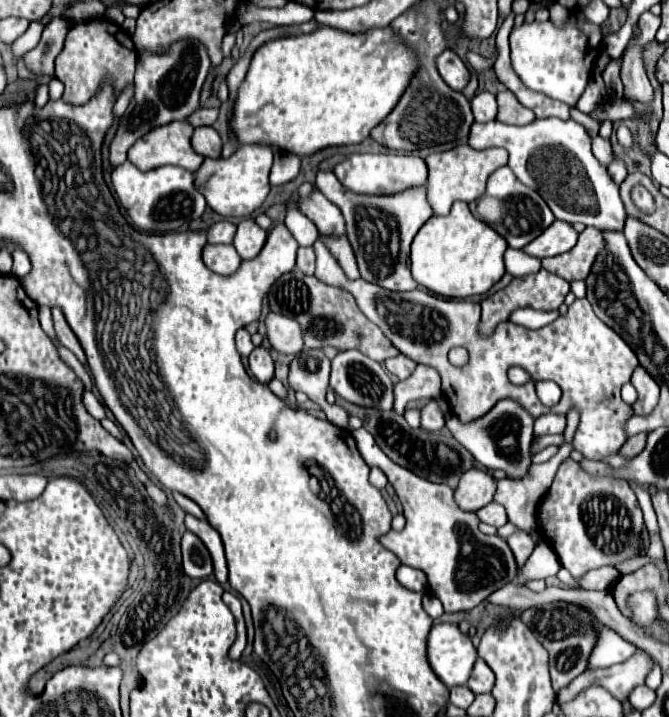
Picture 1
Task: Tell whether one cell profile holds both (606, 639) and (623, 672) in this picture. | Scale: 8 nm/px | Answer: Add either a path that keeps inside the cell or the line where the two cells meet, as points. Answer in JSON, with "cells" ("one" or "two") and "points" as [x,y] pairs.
{"cells":"two","points":[[587,670],[595,671],[617,665],[618,663],[624,663],[633,654],[637,653],[637,649]]}

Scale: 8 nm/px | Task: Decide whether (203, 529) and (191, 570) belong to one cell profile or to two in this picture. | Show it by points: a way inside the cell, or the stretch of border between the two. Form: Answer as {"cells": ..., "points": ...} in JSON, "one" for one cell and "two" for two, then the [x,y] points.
{"cells":"two","points":[[188,530],[194,533],[194,535],[197,535],[202,540],[202,543],[204,543],[204,545],[208,548],[213,563],[212,577]]}

